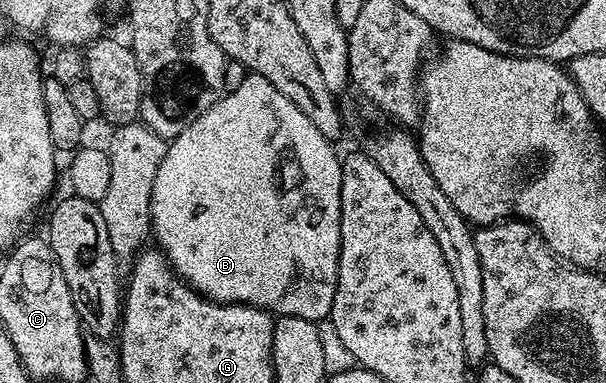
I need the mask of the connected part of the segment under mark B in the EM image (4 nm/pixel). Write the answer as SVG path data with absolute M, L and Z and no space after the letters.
M255 74L248 77L240 84L240 92L229 91L216 106L206 110L191 124L182 130L167 145L165 157L158 166L157 176L154 178L151 203L151 227L154 229L154 238L165 256L168 257L172 271L181 280L192 285L192 289L201 296L207 296L209 300L217 304L251 304L253 308L261 308L262 311L281 316L297 316L298 318L319 322L329 319L336 283L338 282L338 258L340 257L340 195L342 194L342 160L334 149L333 141L327 140L266 78Z

